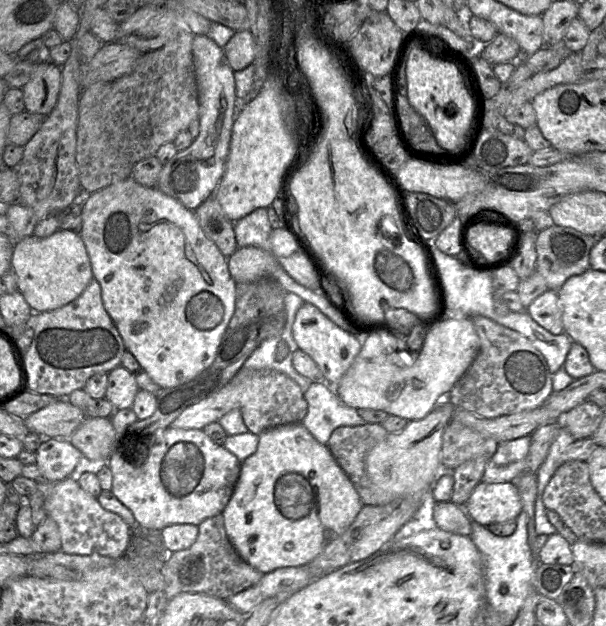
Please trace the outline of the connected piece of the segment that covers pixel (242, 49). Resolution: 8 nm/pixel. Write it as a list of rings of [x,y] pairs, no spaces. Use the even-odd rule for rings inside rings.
[[[250,30],[235,31],[227,44],[222,48],[233,71],[246,68],[256,58],[256,42]]]

